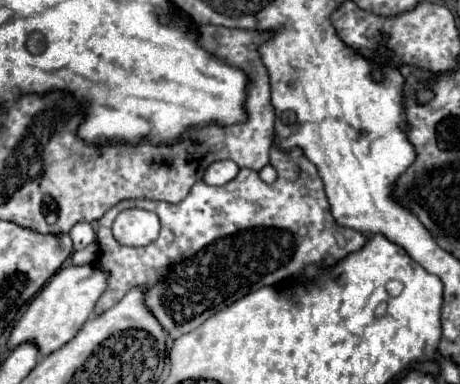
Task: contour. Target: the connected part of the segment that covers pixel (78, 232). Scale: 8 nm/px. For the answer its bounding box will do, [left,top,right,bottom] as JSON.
[70,221,96,249]

